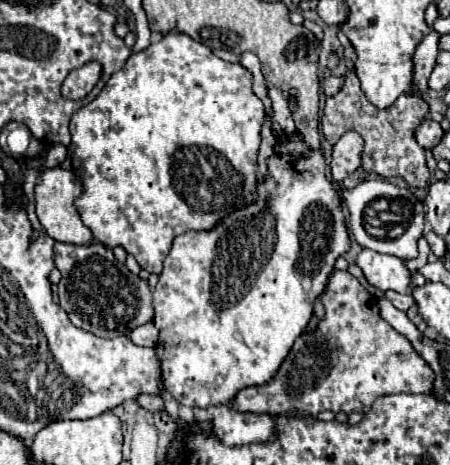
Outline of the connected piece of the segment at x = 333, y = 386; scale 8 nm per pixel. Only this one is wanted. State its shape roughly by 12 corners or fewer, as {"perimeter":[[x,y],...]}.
{"perimeter":[[334,270],[326,318],[272,382],[228,406],[368,412],[434,372],[376,298]]}

